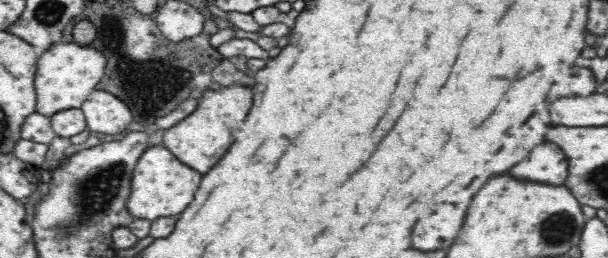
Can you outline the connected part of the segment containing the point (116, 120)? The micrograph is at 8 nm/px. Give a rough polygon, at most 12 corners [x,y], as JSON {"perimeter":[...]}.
{"perimeter":[[96,88],[82,103],[87,128],[120,134],[132,122],[123,100]]}

